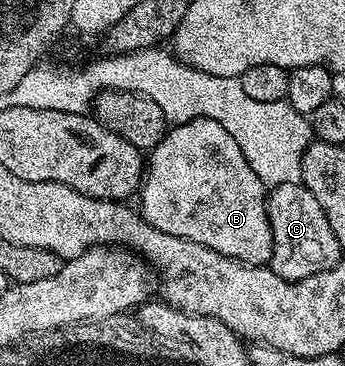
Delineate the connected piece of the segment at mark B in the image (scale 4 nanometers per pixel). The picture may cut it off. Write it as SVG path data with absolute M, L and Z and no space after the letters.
M193 118L187 122L171 125L167 129L166 135L160 140L160 144L156 144L153 150L149 151L148 169L145 171L140 187L140 199L142 198L140 213L144 220L148 220L148 224L152 224L152 228L160 228L160 232L168 232L168 236L180 236L184 240L204 244L204 248L212 248L212 252L220 252L224 256L237 262L244 262L248 266L266 266L272 256L272 228L266 211L267 197L268 188L260 180L260 176L256 176L256 172L252 172L252 164L248 164L244 152L240 152L240 144L236 144L236 140L232 140L232 136L228 136L224 124L216 124L216 120L207 118Z

